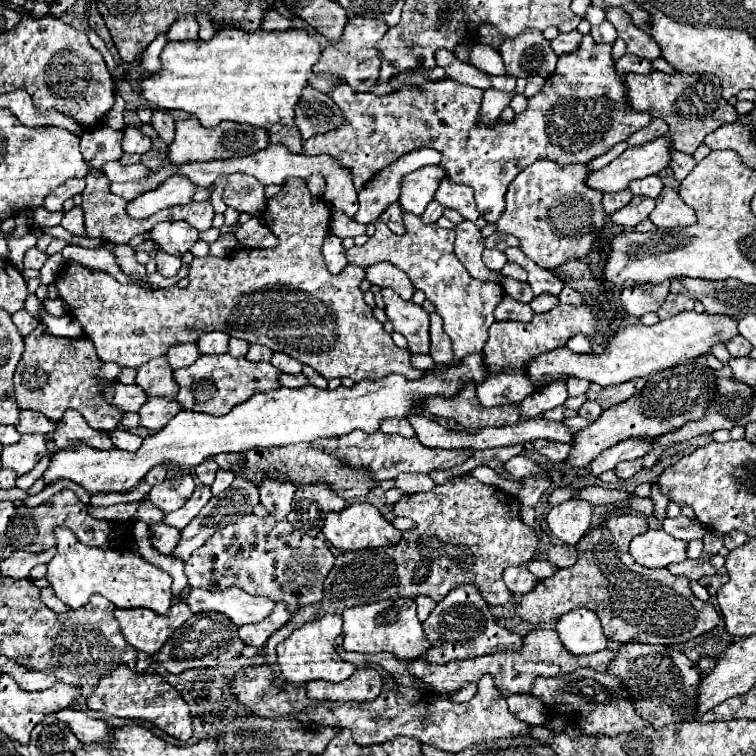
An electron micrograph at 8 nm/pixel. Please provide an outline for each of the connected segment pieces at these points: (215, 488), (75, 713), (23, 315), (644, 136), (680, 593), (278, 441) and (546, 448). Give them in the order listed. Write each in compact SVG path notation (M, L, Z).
M218 470L216 480L214 480L214 484L212 484L212 494L214 494L214 496L218 496L222 490L226 490L226 488L232 484L232 480L234 480L234 474L232 474L232 472Z
M66 708L66 710L56 712L54 718L58 722L66 724L74 732L74 736L80 742L84 742L84 744L92 744L92 742L104 742L104 744L108 744L108 740L112 738L110 736L110 728L102 720L96 720L96 718L92 718L90 714L86 714L82 710Z
M26 310L12 314L12 320L14 320L14 324L20 328L22 336L28 336L28 334L36 328L36 324L40 324L40 320L36 320L34 316L30 316Z
M652 118L650 126L646 126L646 128L638 130L638 132L634 132L634 134L626 140L626 144L628 144L628 148L630 148L630 146L642 146L642 144L646 144L646 142L658 138L658 136L664 136L666 132L668 132L668 124L666 124L662 118Z
M610 516L606 518L598 528L592 528L578 544L578 562L570 568L560 568L556 570L550 578L538 582L532 592L526 592L524 596L518 598L516 602L516 614L532 624L540 622L550 622L560 618L562 614L574 610L574 608L588 608L596 612L596 616L602 622L604 634L614 640L614 642L644 642L644 644L662 644L662 646L674 646L674 644L684 644L700 634L710 632L712 628L718 626L720 614L714 610L712 604L698 600L690 586L688 578L684 576L674 576L666 568L646 568L634 562L634 558L628 552L628 544L632 542L634 536L642 534L648 530L648 524L642 516Z
M472 354L466 356L464 360L454 362L448 370L432 372L426 374L424 378L418 380L408 380L400 374L390 374L380 380L362 380L356 382L352 388L336 388L336 390L318 390L314 386L302 386L302 388L276 388L268 394L256 394L250 400L238 404L232 408L226 416L208 416L208 414L198 414L198 412L188 412L182 410L178 412L160 432L144 438L144 444L140 446L138 452L122 452L118 448L112 450L96 450L84 444L76 444L76 448L62 448L52 456L52 462L48 470L44 472L44 484L54 484L58 480L72 480L78 486L82 486L90 496L94 494L106 494L106 492L128 492L138 486L138 482L148 474L150 468L156 464L168 464L170 460L174 464L184 464L184 466L198 466L202 464L204 458L216 456L222 452L244 452L250 448L270 448L270 446L288 446L288 444L298 444L298 442L312 442L318 438L336 438L344 436L356 428L364 432L376 432L386 418L408 418L410 414L420 414L422 412L422 402L430 396L440 396L440 398L452 398L458 396L460 390L466 384L480 384L490 376L490 370L484 364L482 354Z
M534 440L532 446L546 456L550 462L560 462L568 458L568 452L572 448L572 444L560 444L560 442L552 442L552 440Z

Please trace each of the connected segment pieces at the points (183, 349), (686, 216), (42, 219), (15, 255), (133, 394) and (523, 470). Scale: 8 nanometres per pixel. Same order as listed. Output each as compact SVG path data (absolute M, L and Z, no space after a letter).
M176 344L176 346L168 348L168 352L166 352L166 358L168 358L168 364L172 370L194 364L194 360L198 360L198 356L200 354L196 350L196 344Z
M664 188L656 198L656 208L650 214L650 220L658 228L676 228L676 226L692 226L696 222L694 210L684 204L672 188Z
M32 208L34 216L34 226L56 226L60 224L64 212L48 212L44 208Z
M30 232L19 239L8 239L7 242L10 250L8 259L18 271L23 271L25 269L23 265L24 254L36 246L37 238Z
M112 382L100 394L104 396L104 400L108 400L108 404L112 404L124 412L136 412L148 400L148 396L136 384L126 386L120 382Z
M522 454L510 458L510 460L504 464L504 468L506 468L506 472L508 472L512 478L516 478L516 480L522 480L524 476L532 476L532 474L536 474L536 472L548 474L546 470L542 470L542 466L538 466L536 462L532 462L530 458L526 458L526 456L522 456Z

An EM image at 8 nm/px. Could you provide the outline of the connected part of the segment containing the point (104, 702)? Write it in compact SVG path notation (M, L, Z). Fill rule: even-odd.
M120 666L112 674L100 678L98 686L88 696L88 708L120 718L148 720L160 730L164 730L168 736L174 736L178 740L188 740L192 736L192 716L188 704L158 674L140 674L130 670L128 666Z

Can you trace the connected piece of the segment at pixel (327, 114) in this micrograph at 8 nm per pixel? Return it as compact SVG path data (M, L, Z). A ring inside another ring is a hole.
M310 86L304 88L294 110L296 110L294 120L304 140L312 138L314 134L324 134L328 130L334 130L344 120L334 100L328 94L318 92Z

